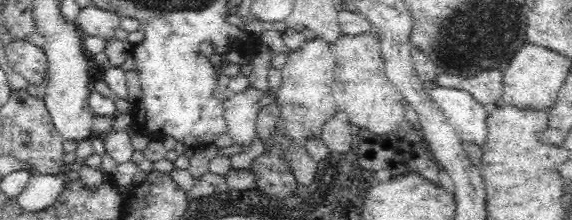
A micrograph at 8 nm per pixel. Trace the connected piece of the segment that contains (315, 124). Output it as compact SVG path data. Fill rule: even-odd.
M320 36L306 40L298 51L290 53L284 65L280 70L281 87L272 91L272 97L275 97L281 110L281 120L276 130L303 145L307 136L320 135L325 120L340 110L331 94L335 69L332 45Z

